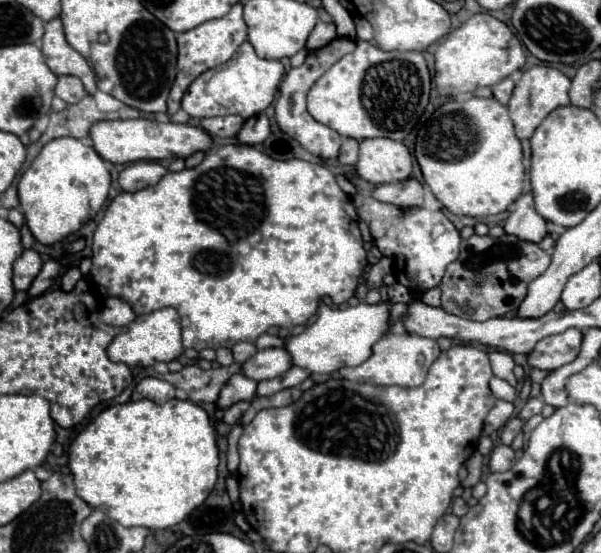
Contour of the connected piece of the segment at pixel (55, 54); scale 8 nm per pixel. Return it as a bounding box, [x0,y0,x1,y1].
[42,18,96,94]

